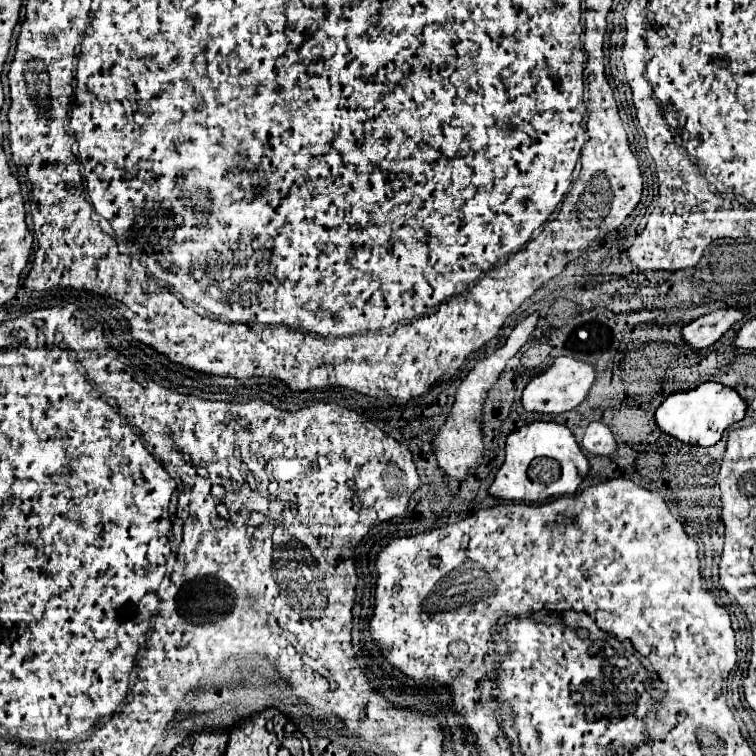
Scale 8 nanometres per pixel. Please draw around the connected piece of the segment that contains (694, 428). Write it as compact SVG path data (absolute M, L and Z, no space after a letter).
M704 382L696 390L670 394L656 410L656 424L662 432L682 442L698 446L714 446L728 426L744 418L746 408L748 408L746 400L742 400L736 390L722 386L718 382Z

